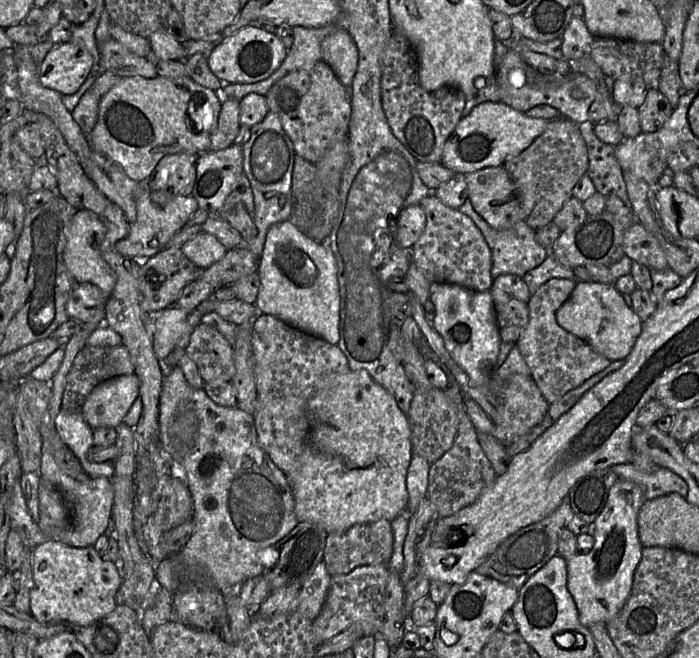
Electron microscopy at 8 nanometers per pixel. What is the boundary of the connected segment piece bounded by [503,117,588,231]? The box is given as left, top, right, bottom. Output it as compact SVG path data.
M567 118L550 120L545 131L520 154L505 161L504 168L519 193L524 221L533 230L550 223L572 197L572 190L588 170L587 145L579 124Z

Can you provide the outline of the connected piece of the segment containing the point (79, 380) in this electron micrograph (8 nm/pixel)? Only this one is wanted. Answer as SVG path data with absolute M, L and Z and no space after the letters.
M86 346L74 359L67 377L61 409L66 412L82 413L84 402L98 385L113 378L131 374L135 374L135 366L129 351L124 346Z

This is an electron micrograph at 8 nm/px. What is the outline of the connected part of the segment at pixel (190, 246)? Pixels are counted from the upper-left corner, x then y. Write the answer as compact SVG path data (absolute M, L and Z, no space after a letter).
M200 232L182 246L184 255L196 266L207 269L227 253L226 247L212 234Z

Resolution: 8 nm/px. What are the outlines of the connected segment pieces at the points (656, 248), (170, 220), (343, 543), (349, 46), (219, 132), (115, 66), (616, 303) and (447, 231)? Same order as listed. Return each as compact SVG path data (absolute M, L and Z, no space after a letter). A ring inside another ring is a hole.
M638 221L624 232L623 249L626 256L649 269L662 270L669 267L658 240Z
M146 183L142 184L137 199L136 220L130 224L128 235L115 244L115 251L125 257L139 260L155 256L167 246L172 237L187 223L198 208L198 202L193 195L180 196L151 191Z
M386 519L370 523L358 523L347 530L328 533L324 550L324 562L331 577L348 574L364 565L387 565L393 552L393 530Z
M337 28L326 36L321 45L322 60L327 63L341 83L350 89L358 66L358 48L351 35Z
M222 97L218 125L211 135L210 150L218 151L234 144L240 125L240 101Z
M113 38L100 44L99 52L102 72L110 72L119 77L155 78L158 76L147 57L137 56Z
M580 281L576 284L568 300L556 312L556 319L561 327L579 337L611 362L627 358L643 325L613 284L593 281Z
M434 194L423 198L419 205L425 212L426 226L416 243L411 248L405 248L411 251L411 261L431 283L450 283L477 292L489 291L493 285L491 276L492 254L484 236L474 222L458 209L445 205Z

